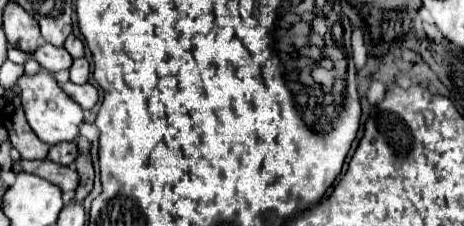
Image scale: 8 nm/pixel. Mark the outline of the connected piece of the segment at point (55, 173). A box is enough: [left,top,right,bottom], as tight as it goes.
[20,159,80,206]

